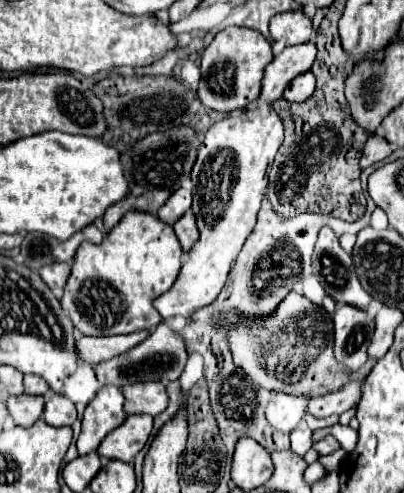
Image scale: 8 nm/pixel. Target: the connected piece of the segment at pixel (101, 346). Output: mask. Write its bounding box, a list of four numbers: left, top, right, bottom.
[75,331,149,365]

